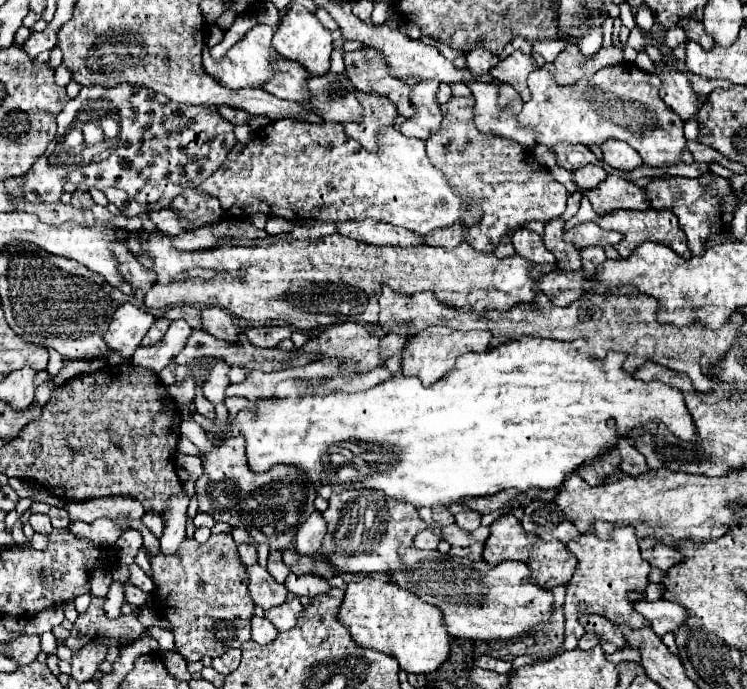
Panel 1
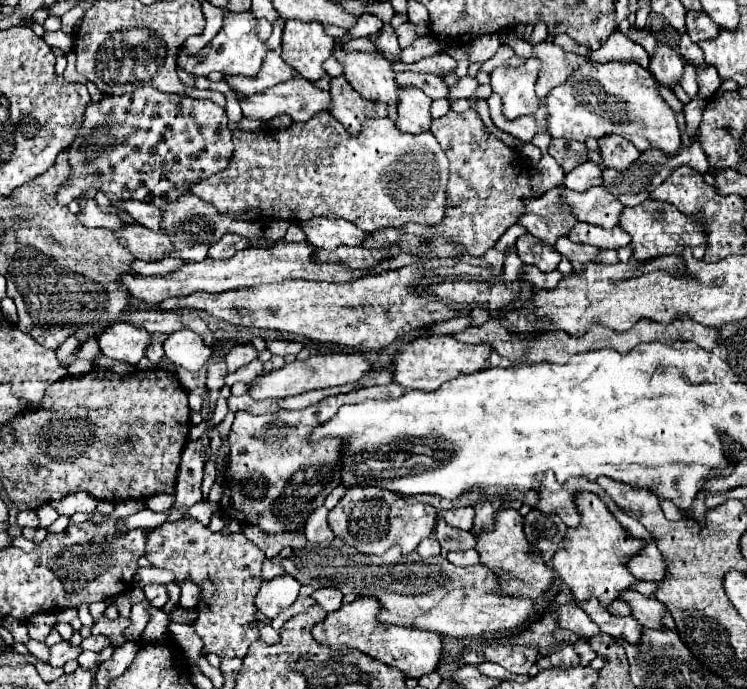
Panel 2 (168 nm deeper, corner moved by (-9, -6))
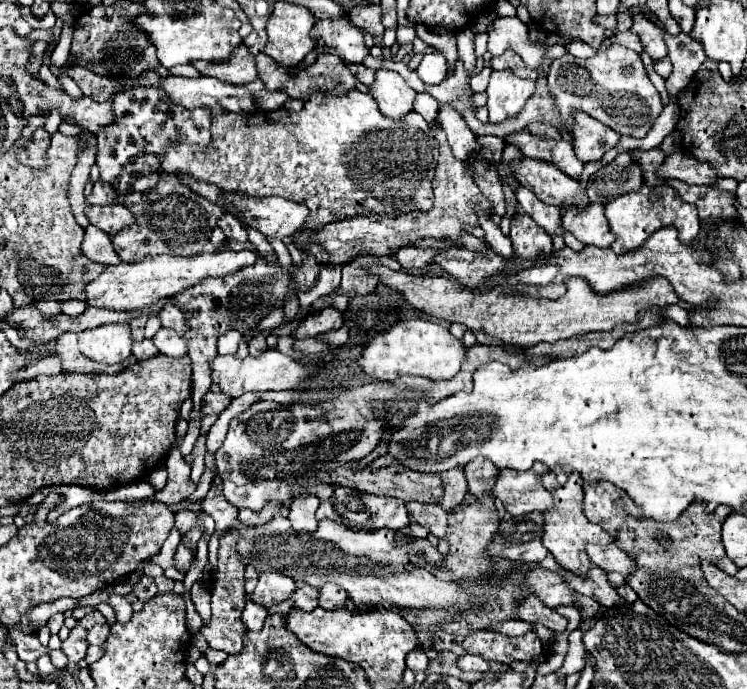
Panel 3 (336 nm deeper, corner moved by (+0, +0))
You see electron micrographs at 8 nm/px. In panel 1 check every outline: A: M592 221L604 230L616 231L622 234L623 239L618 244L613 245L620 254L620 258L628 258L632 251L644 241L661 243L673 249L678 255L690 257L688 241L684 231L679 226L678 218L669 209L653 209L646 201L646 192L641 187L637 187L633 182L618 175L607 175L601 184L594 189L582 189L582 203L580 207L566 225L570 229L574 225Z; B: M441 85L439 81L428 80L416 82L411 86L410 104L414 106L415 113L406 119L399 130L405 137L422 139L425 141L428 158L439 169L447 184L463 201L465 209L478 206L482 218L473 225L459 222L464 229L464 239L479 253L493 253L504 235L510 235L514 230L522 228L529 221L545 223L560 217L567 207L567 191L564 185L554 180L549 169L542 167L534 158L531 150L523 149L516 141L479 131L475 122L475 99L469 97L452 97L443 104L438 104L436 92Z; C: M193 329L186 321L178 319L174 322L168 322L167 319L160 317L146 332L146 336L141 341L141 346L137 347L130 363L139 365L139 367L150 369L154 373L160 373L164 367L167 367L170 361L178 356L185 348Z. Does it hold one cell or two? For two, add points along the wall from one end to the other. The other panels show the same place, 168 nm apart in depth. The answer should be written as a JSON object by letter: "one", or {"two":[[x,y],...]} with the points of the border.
{"A":{"two":[[582,196],[587,199],[593,210],[600,215],[619,209],[642,210],[649,208]]},"B":{"two":[[440,105],[441,121],[426,141]]},"C":{"two":[[170,322],[158,342],[149,346],[141,346]]}}

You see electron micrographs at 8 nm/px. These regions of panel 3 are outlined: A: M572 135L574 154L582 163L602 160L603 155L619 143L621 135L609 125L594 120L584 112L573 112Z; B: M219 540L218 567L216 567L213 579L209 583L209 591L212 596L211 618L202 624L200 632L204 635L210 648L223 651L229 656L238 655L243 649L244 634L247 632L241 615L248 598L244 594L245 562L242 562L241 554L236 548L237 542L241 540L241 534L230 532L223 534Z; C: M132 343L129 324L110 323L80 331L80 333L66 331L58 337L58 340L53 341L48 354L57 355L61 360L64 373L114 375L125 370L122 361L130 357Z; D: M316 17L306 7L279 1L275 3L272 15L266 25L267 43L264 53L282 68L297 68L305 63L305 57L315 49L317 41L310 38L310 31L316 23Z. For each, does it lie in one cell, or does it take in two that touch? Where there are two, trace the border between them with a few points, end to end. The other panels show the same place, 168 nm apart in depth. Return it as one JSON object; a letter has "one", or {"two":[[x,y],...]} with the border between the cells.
{"A":"one","B":"one","C":{"two":[[77,333],[77,347],[85,356],[108,365],[114,363],[121,364]]},"D":"one"}

